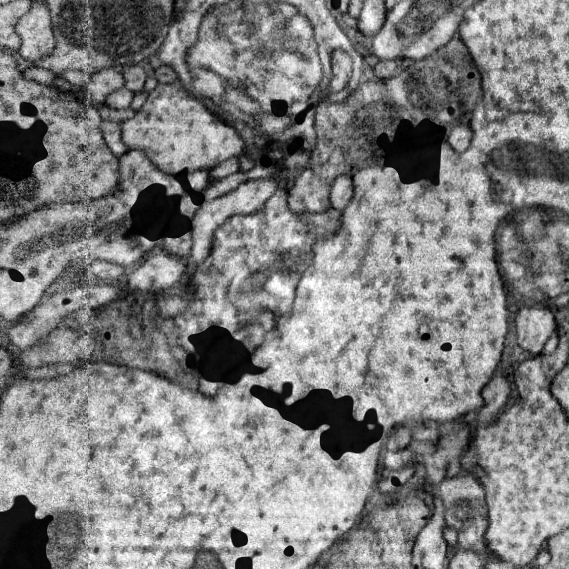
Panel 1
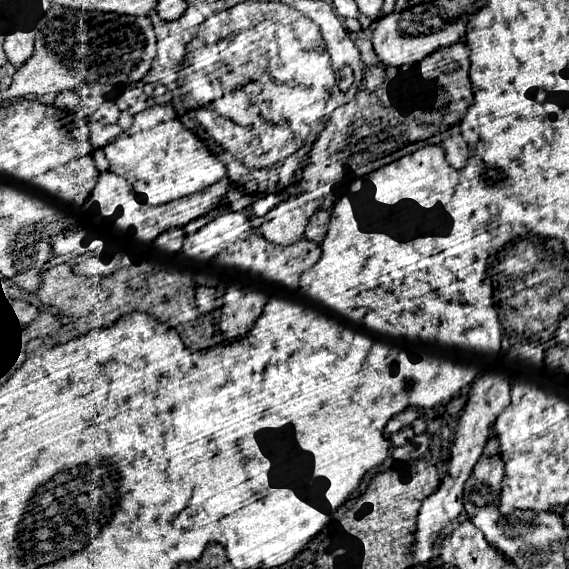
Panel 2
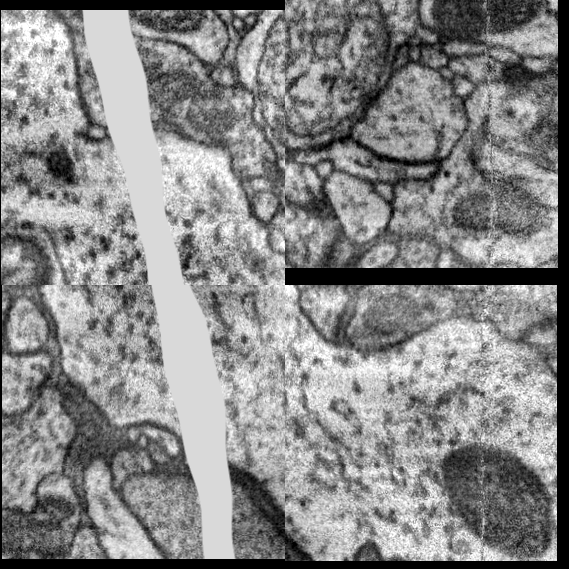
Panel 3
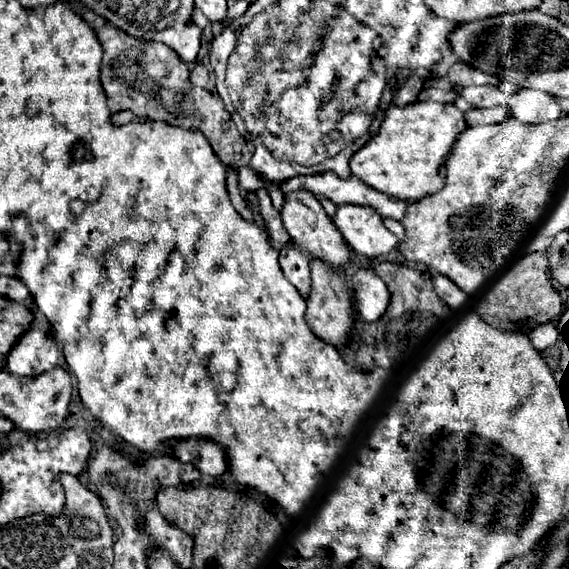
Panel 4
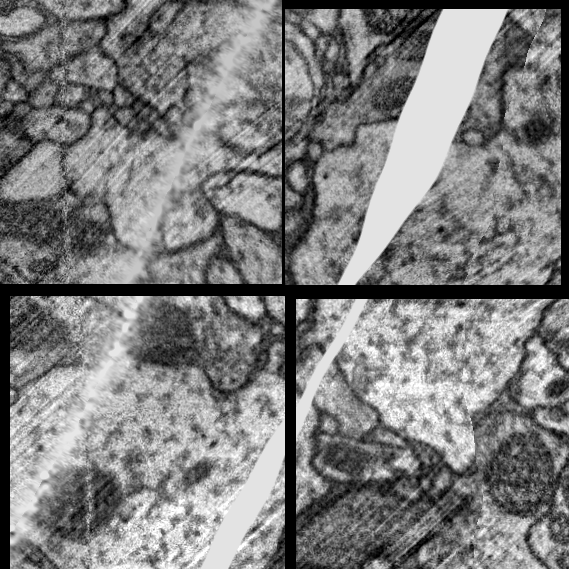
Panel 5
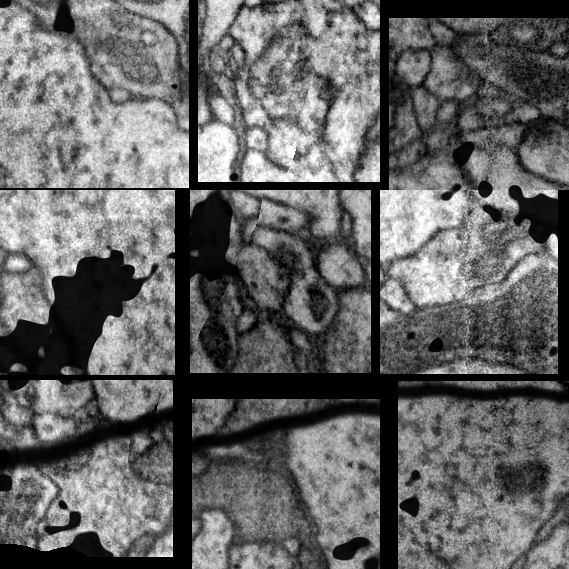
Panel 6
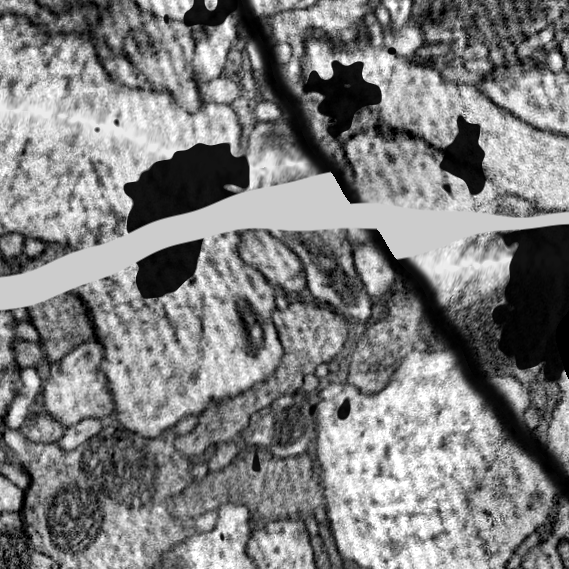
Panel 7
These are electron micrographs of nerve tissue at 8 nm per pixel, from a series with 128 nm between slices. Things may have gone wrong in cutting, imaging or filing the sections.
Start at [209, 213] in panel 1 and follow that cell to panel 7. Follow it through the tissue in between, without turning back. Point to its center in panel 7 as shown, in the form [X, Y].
[372, 264]

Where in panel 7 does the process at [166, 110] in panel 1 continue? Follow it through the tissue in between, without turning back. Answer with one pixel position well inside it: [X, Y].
[402, 184]

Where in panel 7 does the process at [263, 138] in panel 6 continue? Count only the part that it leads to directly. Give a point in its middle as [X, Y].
[266, 112]

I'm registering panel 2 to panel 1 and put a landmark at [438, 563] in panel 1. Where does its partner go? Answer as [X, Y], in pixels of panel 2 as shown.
[445, 545]

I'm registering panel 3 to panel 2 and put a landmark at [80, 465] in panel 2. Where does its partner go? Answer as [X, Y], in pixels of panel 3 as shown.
[495, 472]

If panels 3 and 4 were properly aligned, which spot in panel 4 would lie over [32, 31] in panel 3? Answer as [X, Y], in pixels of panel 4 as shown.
[54, 24]

